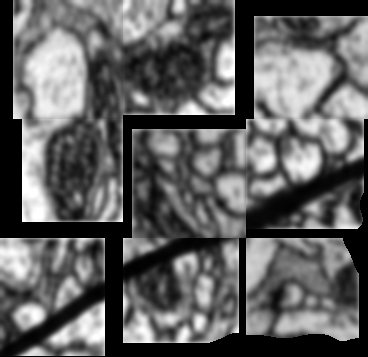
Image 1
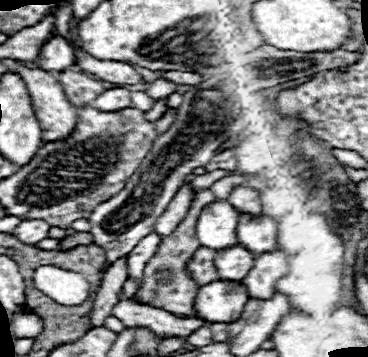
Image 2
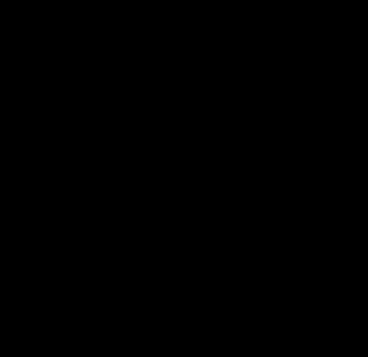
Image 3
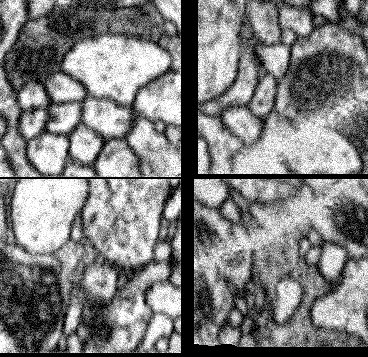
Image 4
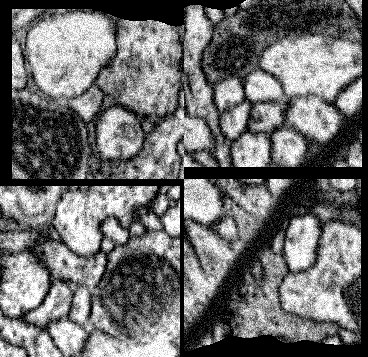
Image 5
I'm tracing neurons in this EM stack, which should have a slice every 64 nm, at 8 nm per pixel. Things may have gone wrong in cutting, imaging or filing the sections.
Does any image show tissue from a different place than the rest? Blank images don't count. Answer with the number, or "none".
none

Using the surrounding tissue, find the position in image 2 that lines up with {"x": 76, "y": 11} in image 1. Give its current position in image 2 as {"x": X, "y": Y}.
{"x": 353, "y": 36}

